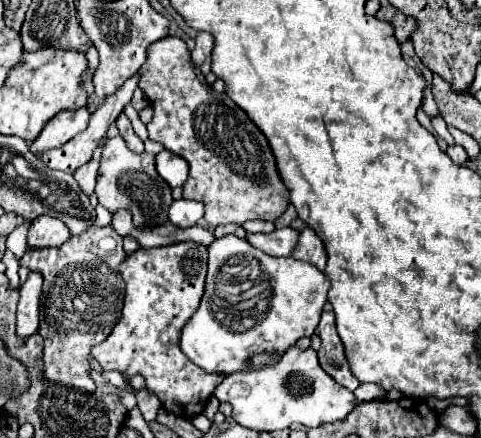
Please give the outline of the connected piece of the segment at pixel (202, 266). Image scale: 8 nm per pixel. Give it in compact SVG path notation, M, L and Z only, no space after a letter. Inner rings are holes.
M179 242L159 248L139 248L135 254L123 260L123 264L119 266L119 274L125 280L123 314L115 324L115 328L111 330L111 334L101 344L91 348L91 354L99 360L103 370L117 370L125 378L137 374L143 376L147 390L151 390L161 400L161 406L167 412L185 420L199 416L205 410L205 404L213 396L219 382L225 378L221 374L203 372L183 354L179 346L181 330L187 324L187 320L197 312L199 302L203 298L205 276L207 276L207 248L197 242Z

